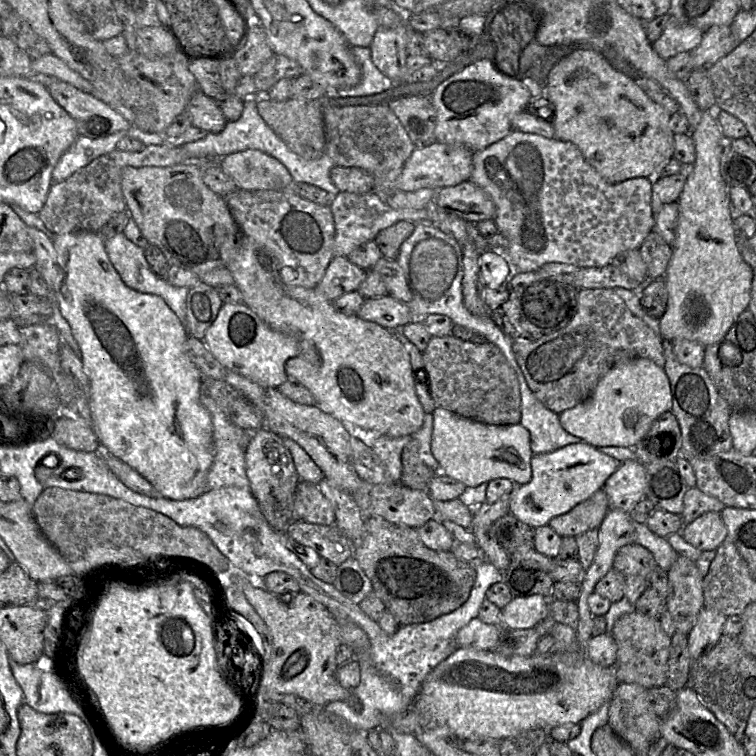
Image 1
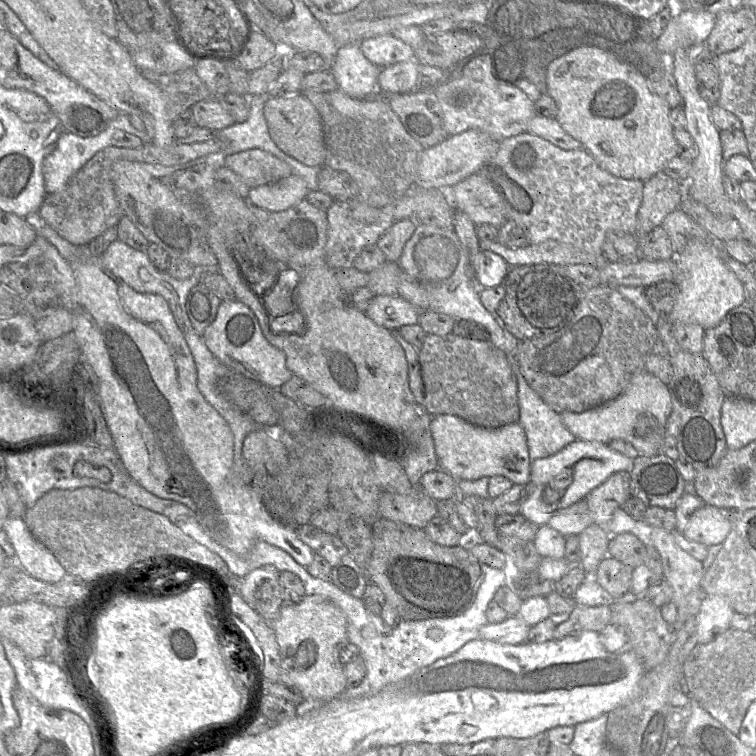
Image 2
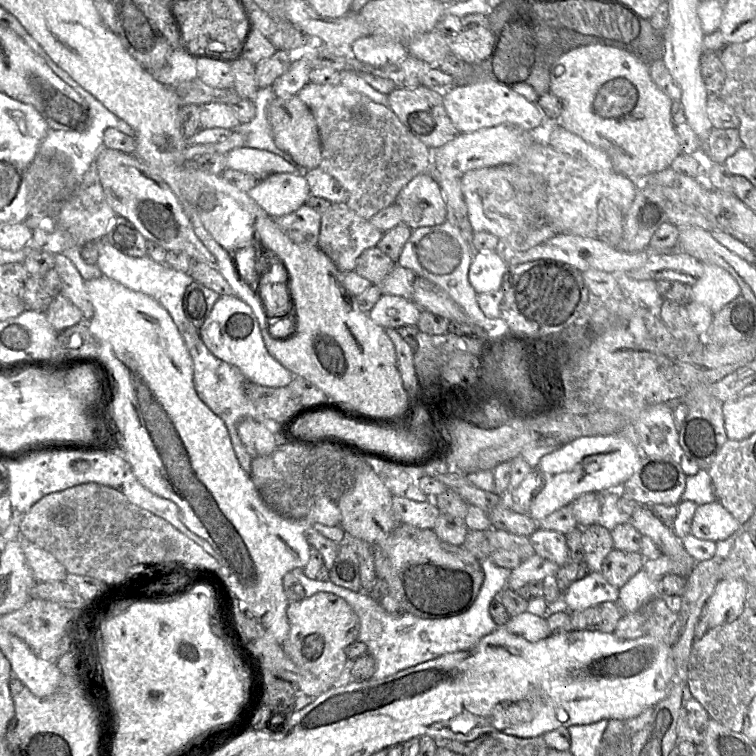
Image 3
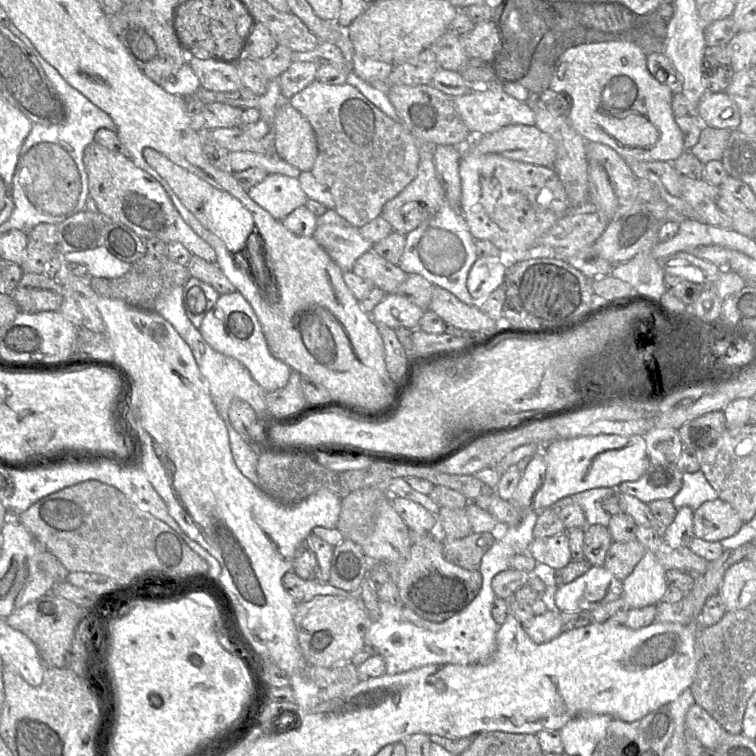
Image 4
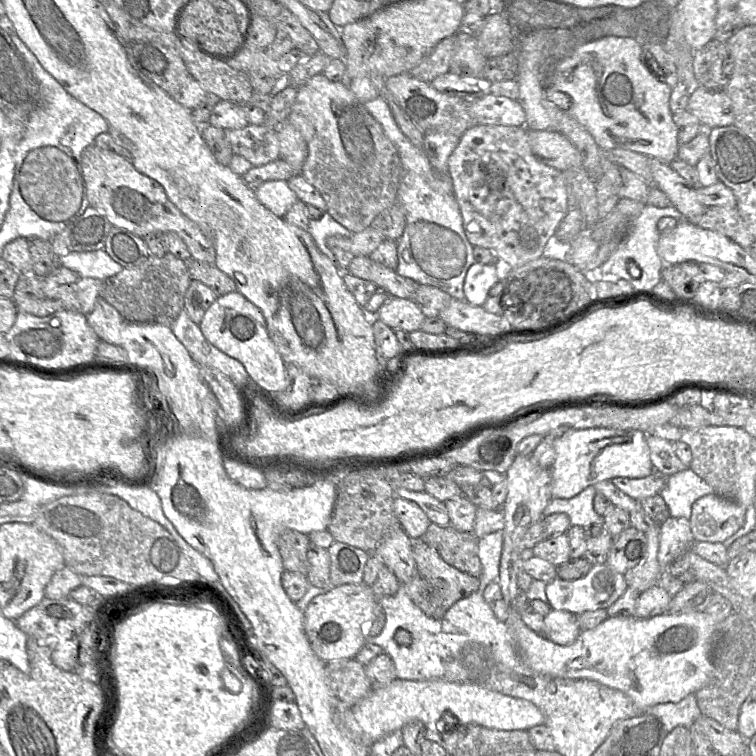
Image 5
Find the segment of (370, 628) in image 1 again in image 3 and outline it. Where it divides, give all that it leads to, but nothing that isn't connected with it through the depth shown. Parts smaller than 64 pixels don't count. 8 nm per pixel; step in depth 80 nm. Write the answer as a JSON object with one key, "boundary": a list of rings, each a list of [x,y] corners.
{"boundary":[[[489,557],[480,562],[484,582],[474,603],[465,612],[443,619],[422,619],[407,612],[400,615],[390,614],[367,592],[353,592],[329,580],[321,581],[321,584],[319,581],[315,585],[300,583],[304,587],[306,597],[311,597],[317,592],[329,592],[343,598],[351,606],[360,622],[358,640],[366,644],[368,653],[376,662],[376,671],[371,679],[378,680],[446,654],[469,650],[483,637],[496,630],[497,625],[490,616],[489,606],[507,587],[510,571],[497,566]]]}

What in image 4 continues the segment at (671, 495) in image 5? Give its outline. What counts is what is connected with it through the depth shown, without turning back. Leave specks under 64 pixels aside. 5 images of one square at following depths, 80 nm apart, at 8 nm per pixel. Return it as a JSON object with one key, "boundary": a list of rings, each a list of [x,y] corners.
{"boundary":[[[699,470],[694,473],[683,473],[682,487],[671,499],[671,502],[677,510],[687,506],[694,512],[702,503],[717,498],[716,491],[708,482],[704,473]]]}

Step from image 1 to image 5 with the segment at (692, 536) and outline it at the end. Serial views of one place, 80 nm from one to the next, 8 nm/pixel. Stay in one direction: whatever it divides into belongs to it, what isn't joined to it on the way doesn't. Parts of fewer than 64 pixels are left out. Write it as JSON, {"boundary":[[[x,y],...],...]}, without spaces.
{"boundary":[[[716,493],[697,499],[689,520],[695,542],[723,543],[742,527],[747,510]]]}

